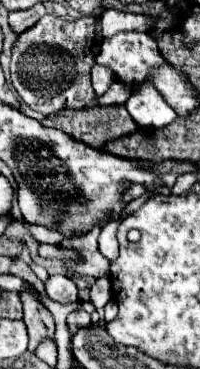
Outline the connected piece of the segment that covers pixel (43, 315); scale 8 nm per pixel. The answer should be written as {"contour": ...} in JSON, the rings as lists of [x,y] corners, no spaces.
{"contour":[[[26,283],[24,289],[20,291],[20,299],[24,305],[24,323],[30,335],[28,349],[34,351],[42,339],[46,337],[54,339],[54,319],[52,319],[52,313],[40,301],[38,291],[30,283]]]}

